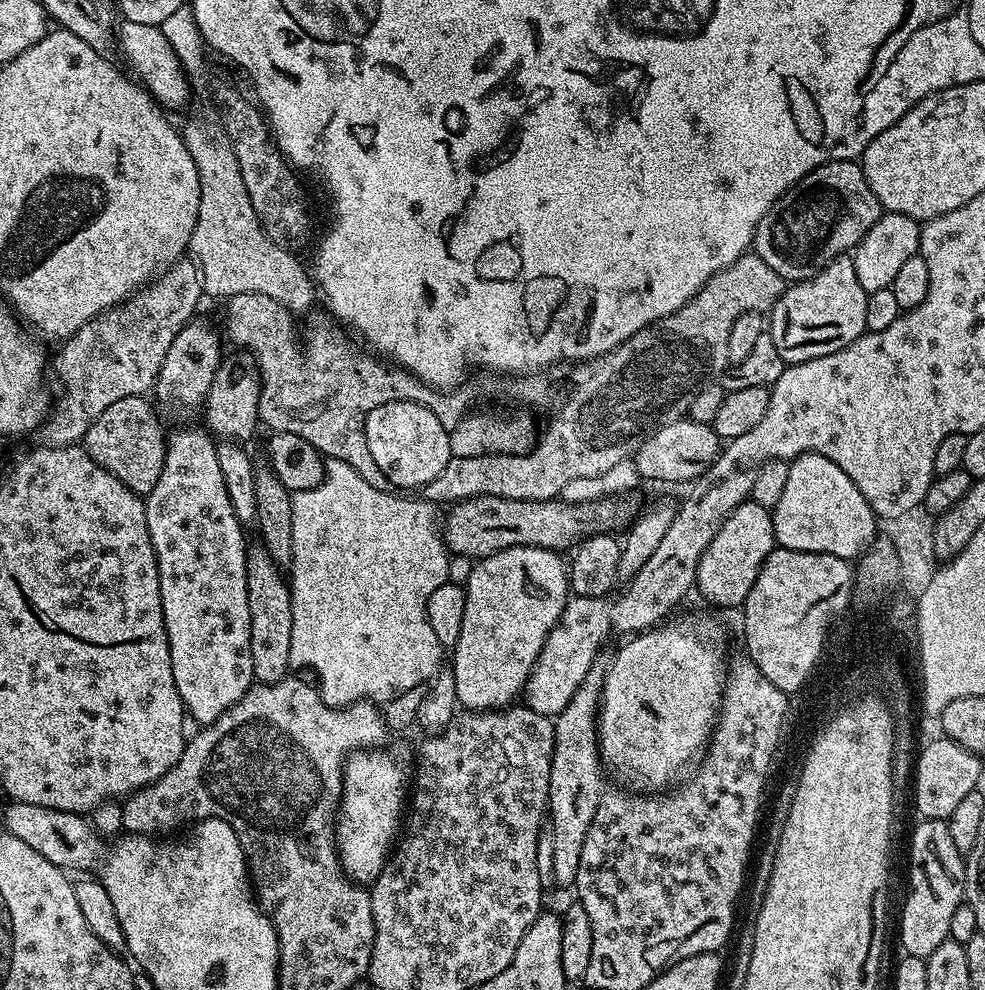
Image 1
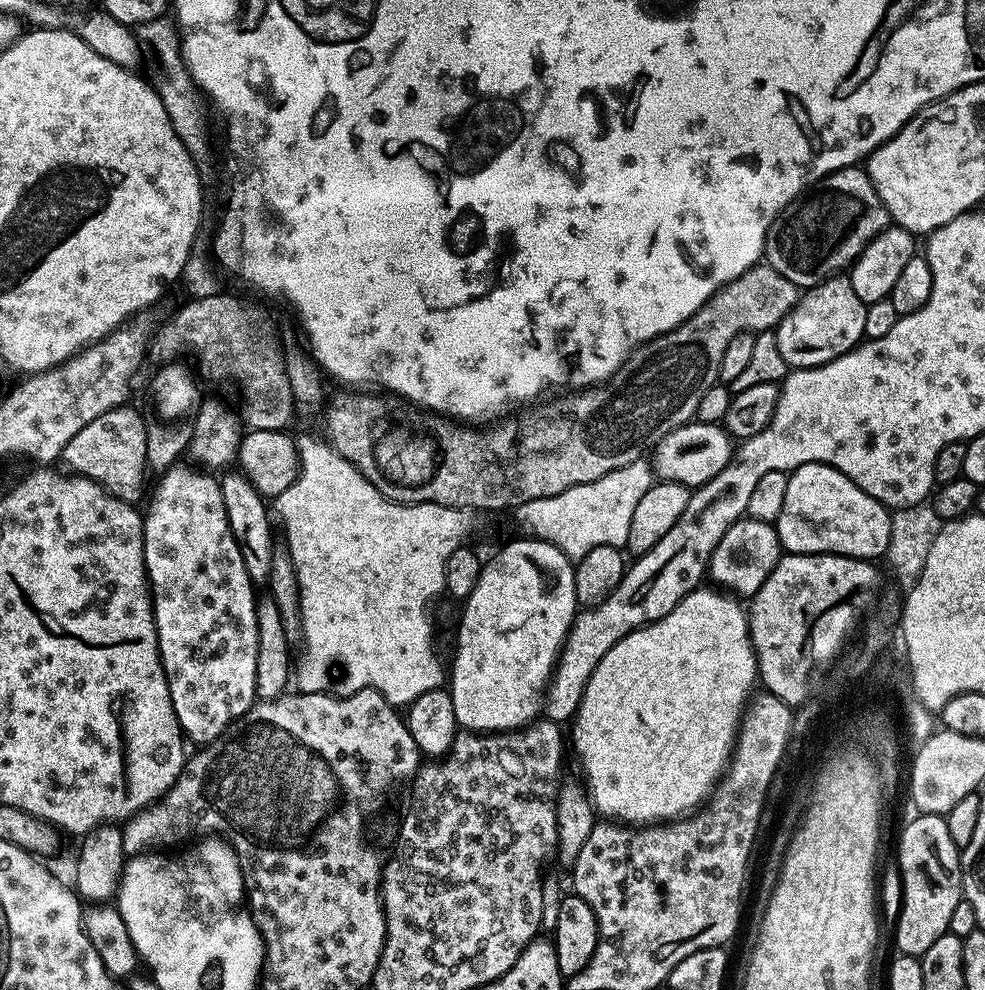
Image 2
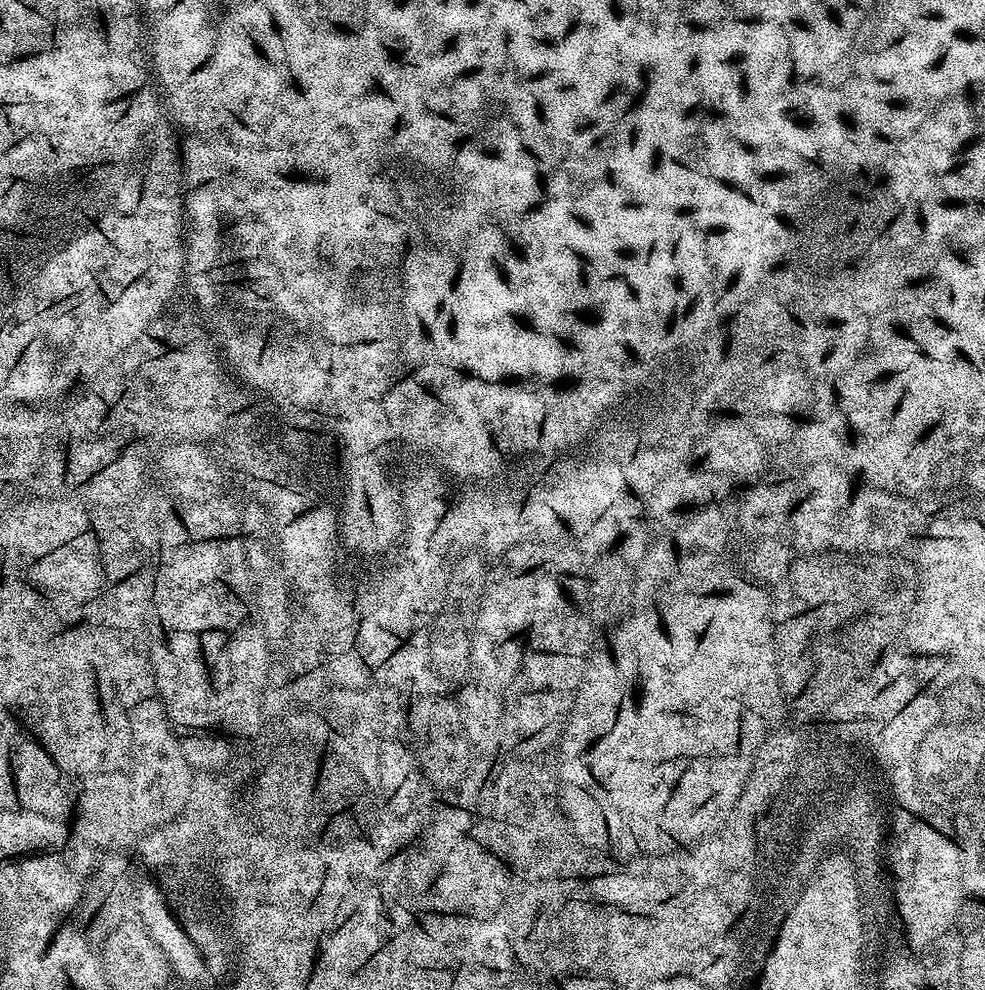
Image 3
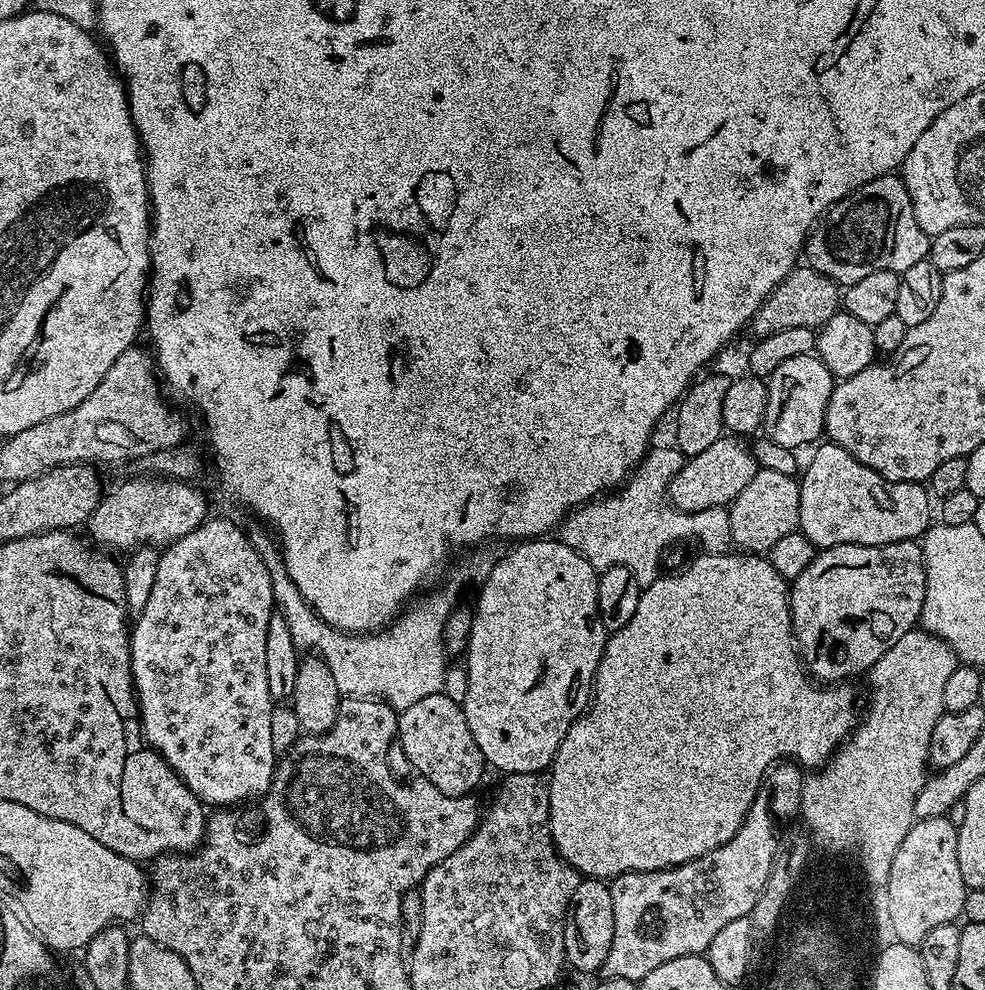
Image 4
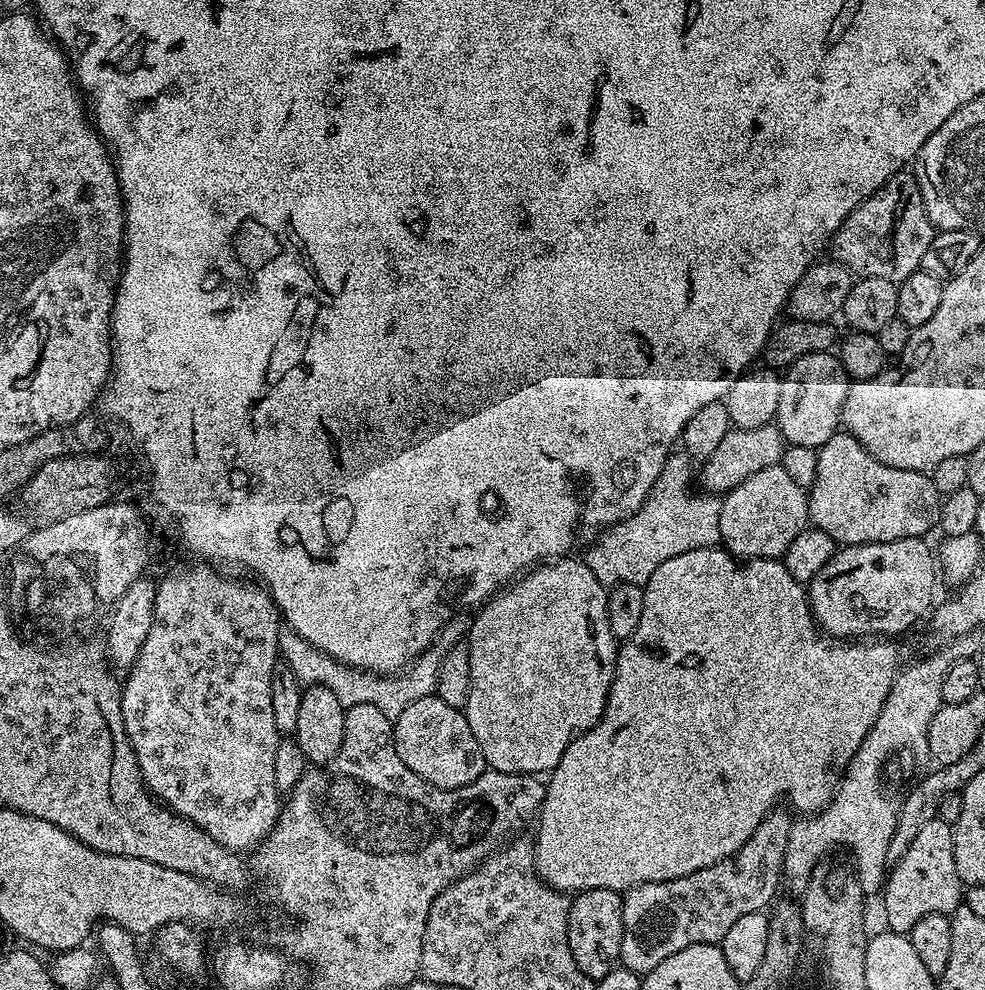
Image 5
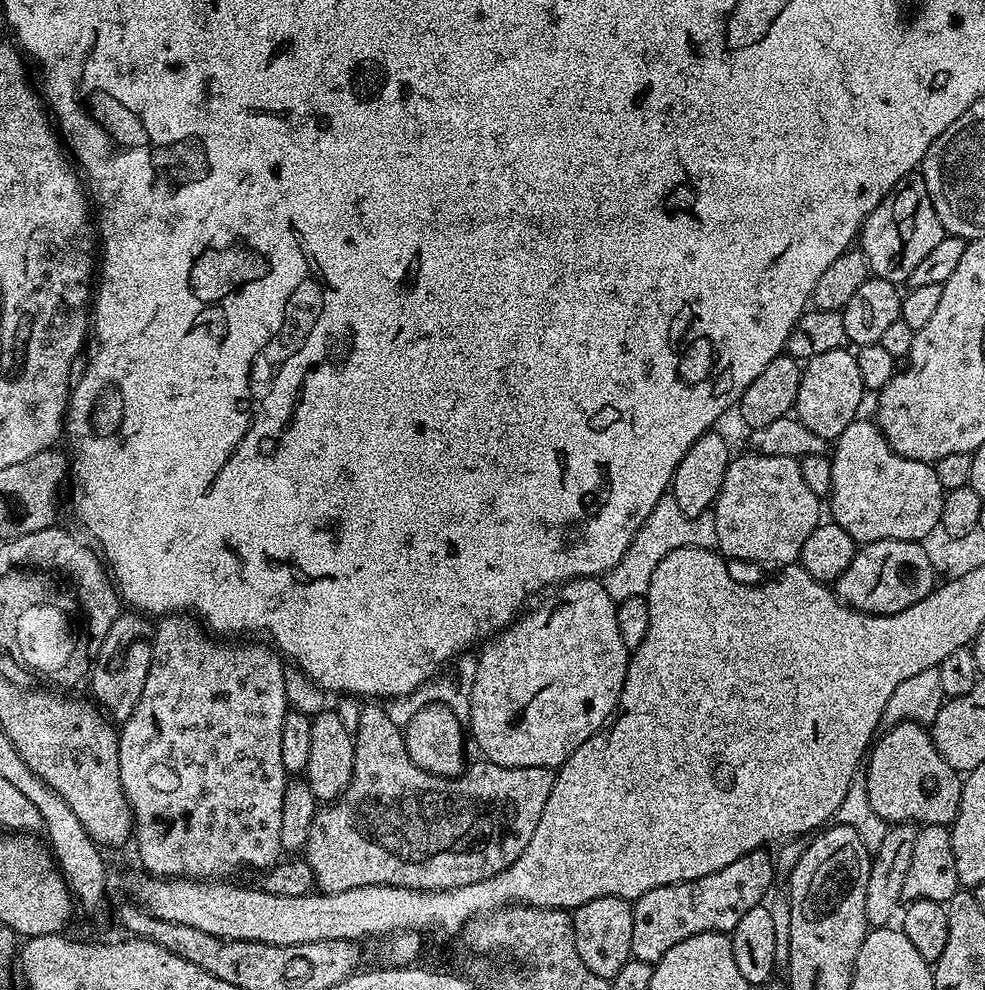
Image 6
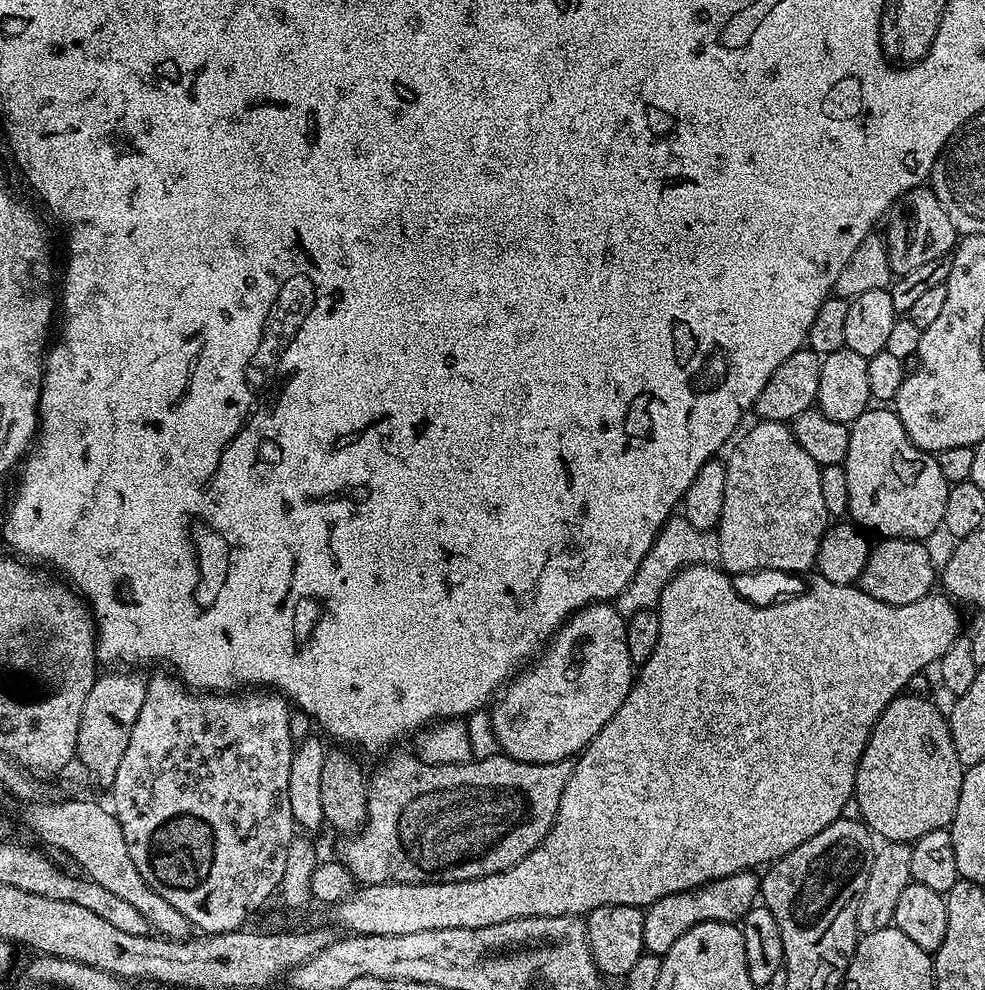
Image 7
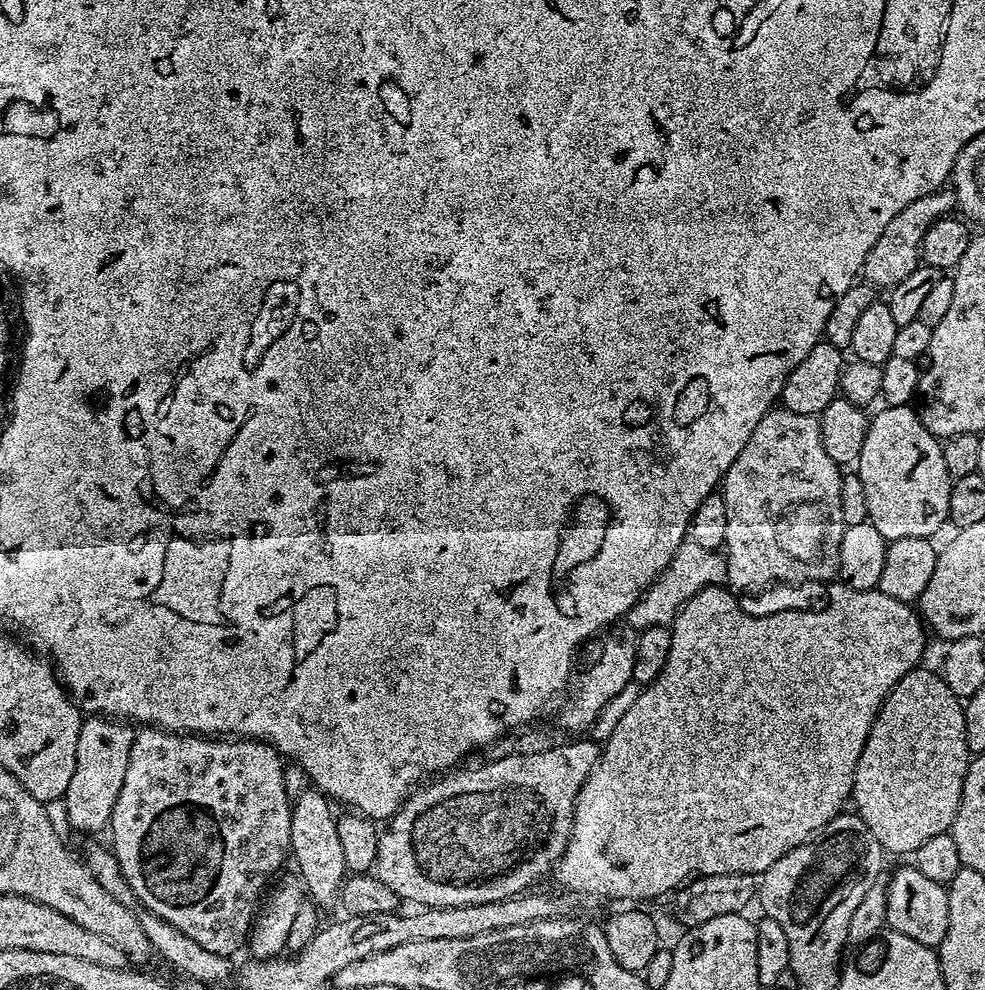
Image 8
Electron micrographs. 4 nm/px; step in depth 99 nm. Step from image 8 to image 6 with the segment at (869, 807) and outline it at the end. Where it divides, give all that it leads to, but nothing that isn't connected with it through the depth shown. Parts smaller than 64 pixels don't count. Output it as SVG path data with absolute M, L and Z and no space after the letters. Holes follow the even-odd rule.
M906 720L881 731L867 753L862 777L870 806L874 813L889 825L911 822L917 826L948 826L956 819L962 787L961 773L955 772L946 762L946 758L936 752L932 746L931 731L923 723ZM900 748L909 748L916 752L909 758L901 776Z

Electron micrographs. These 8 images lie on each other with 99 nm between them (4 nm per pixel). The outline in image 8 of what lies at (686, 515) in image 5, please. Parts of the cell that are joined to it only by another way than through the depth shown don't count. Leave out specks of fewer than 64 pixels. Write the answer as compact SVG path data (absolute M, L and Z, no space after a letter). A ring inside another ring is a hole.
M690 538L670 558L668 565L656 575L656 580L640 595L638 602L630 606L626 623L635 630L643 630L650 626L668 626L672 619L680 612L680 608L698 590L713 586L724 586L728 582L728 557L719 551L711 552L706 546L698 546Z

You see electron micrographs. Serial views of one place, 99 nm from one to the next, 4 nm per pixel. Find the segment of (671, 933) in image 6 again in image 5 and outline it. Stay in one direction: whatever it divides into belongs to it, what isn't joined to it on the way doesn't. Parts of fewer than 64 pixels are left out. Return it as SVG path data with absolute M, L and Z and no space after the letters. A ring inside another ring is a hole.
M781 810L769 812L736 853L714 866L682 878L638 884L623 893L622 950L619 963L638 973L649 972L670 954L695 944L719 944L726 930L742 914L765 911L781 887L783 854L793 817Z

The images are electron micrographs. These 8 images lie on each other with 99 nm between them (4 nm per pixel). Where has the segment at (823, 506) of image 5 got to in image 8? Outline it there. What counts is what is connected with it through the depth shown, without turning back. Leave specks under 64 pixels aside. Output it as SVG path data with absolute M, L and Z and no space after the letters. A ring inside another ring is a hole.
M884 406L877 416L868 422L866 438L862 442L862 454L856 460L854 471L862 480L862 491L866 494L867 523L882 534L889 542L898 538L927 538L934 533L950 510L950 490L954 477L946 470L946 458L942 458L943 443L920 420L920 413L915 407Z

